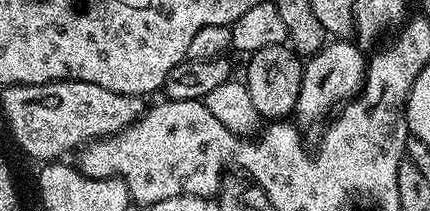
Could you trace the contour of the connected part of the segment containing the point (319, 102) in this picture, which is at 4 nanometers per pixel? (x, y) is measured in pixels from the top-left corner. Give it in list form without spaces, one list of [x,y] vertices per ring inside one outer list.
[[[335,38],[324,44],[321,51],[306,57],[301,78],[301,94],[297,94],[297,106],[293,113],[294,119],[300,125],[322,125],[336,109],[354,100],[362,92],[368,62],[368,57],[363,56],[362,51],[364,49],[354,39]]]

